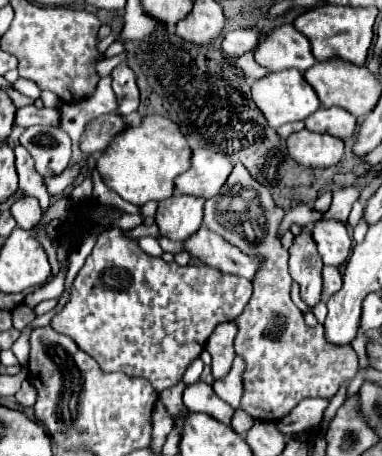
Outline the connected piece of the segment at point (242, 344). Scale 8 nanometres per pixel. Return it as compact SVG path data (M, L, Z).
M235 165L231 175L227 177L227 183L221 187L221 191L205 201L203 227L207 227L213 233L219 233L225 241L239 247L247 255L263 255L265 257L263 269L259 271L259 275L255 275L255 281L253 281L253 295L251 295L247 307L243 309L243 313L235 319L239 325L239 333L235 337L235 353L239 357L243 357L247 363L245 375L243 375L245 391L243 391L239 409L257 421L273 421L273 423L287 417L287 413L291 413L291 409L295 409L295 405L299 405L299 401L303 401L307 397L331 399L343 381L349 381L359 373L357 353L349 345L347 347L331 345L325 339L323 327L321 325L307 327L303 323L301 311L293 305L293 301L289 297L289 289L293 283L289 269L287 269L289 253L281 247L281 243L277 239L277 229L279 229L281 219L283 219L283 211L273 203L267 187L259 185L247 173L247 169L243 169L243 165Z

